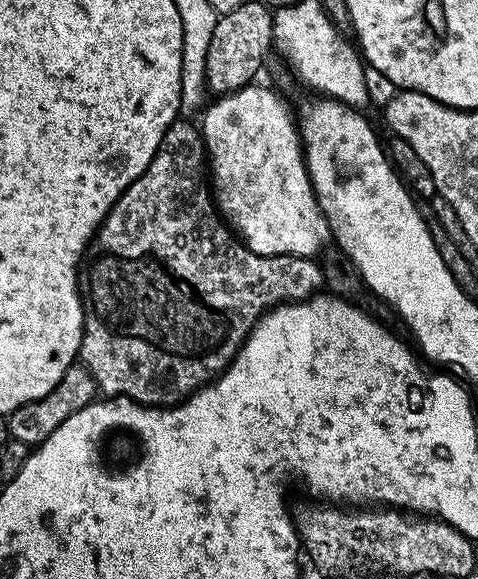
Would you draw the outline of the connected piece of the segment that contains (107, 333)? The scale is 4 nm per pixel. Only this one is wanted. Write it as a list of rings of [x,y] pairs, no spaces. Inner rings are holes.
[[[179,118],[168,126],[152,162],[148,162],[140,178],[131,182],[124,190],[122,197],[110,207],[110,213],[95,232],[90,247],[86,249],[85,259],[80,265],[78,291],[82,298],[82,341],[78,360],[82,367],[87,368],[92,374],[95,389],[106,398],[126,396],[136,404],[147,406],[181,404],[190,393],[197,392],[202,385],[221,376],[222,371],[230,365],[234,355],[250,335],[250,329],[254,327],[258,317],[267,311],[266,280],[282,280],[285,276],[295,276],[298,280],[316,280],[316,282],[322,280],[322,269],[313,259],[257,256],[227,227],[223,217],[216,211],[216,205],[212,199],[212,188],[207,183],[208,157],[202,142],[202,133],[195,125],[193,128],[190,123],[189,119]]]

